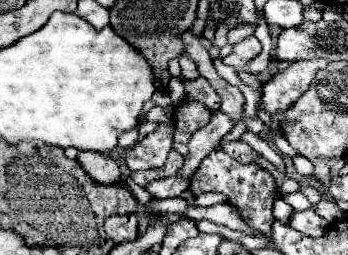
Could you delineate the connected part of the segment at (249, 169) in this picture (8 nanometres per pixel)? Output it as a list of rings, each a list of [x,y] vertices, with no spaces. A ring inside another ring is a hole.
[[[213,150],[215,154],[209,154],[201,166],[197,168],[197,172],[191,178],[191,190],[195,196],[199,196],[201,192],[223,192],[229,198],[229,204],[233,204],[239,214],[259,232],[269,234],[271,232],[271,224],[273,224],[273,194],[275,194],[275,178],[259,168],[257,164],[241,164],[235,158],[231,158],[229,154],[225,154],[223,150]]]

